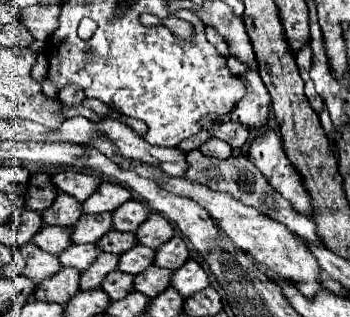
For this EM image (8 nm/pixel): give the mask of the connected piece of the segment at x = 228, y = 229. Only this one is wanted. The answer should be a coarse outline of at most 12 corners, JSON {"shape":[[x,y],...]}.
{"shape":[[94,138],[124,170],[198,202],[236,250],[312,296],[324,288],[312,252],[280,222]]}

